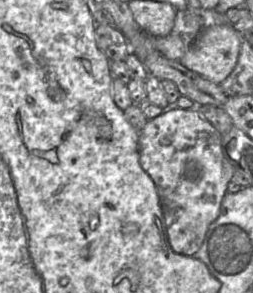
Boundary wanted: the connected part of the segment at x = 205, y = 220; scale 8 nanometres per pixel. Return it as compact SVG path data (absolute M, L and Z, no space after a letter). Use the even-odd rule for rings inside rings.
M170 106L169 108L164 109L159 116L148 120L144 128L139 132L140 164L143 170L151 177L156 186L163 217L165 219L165 228L167 230L169 245L172 250L178 254L194 256L194 254L201 247L210 224L214 222L219 216L223 197L226 192L228 192L228 183L232 180L233 174L235 172L234 166L232 166L232 164L223 154L221 141L222 134L220 134L219 131L217 131L216 128L200 114L196 107L193 109L182 109L177 106Z

